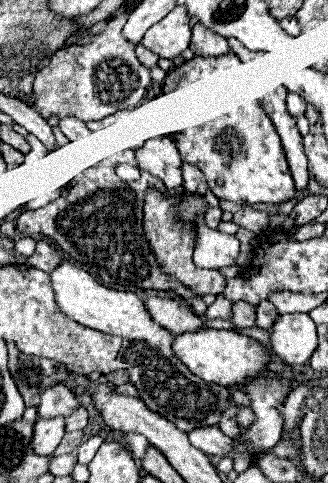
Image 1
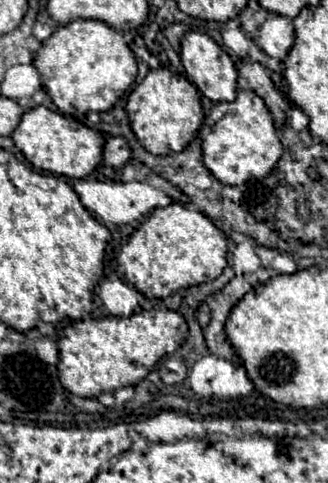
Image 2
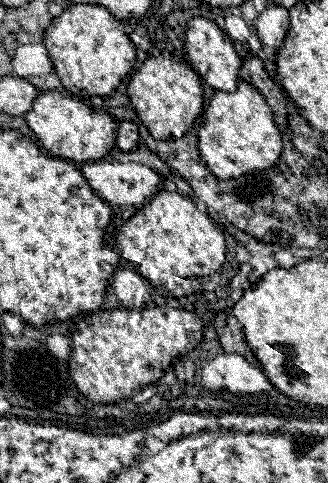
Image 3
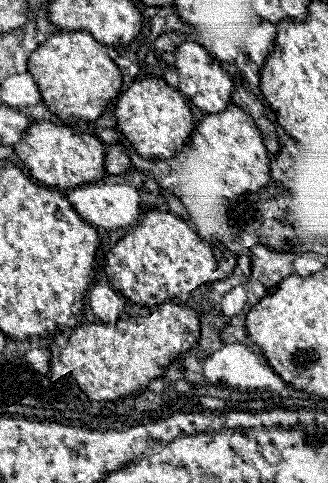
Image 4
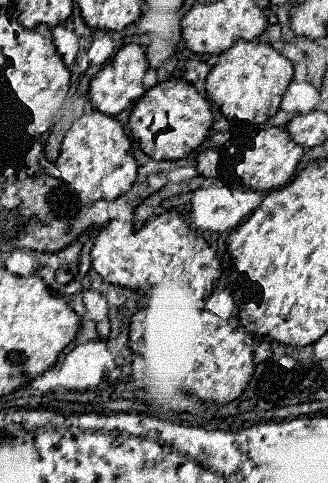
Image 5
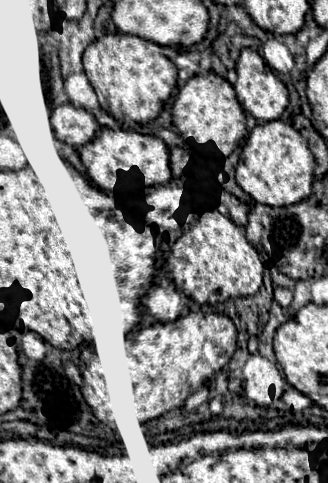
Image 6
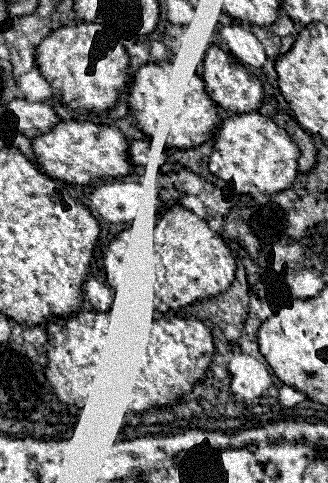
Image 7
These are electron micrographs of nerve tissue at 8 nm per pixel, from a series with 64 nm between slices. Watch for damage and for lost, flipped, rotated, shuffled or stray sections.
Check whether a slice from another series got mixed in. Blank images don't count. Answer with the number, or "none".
1

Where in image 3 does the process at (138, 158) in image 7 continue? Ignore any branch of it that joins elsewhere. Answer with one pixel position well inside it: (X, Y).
(127, 135)

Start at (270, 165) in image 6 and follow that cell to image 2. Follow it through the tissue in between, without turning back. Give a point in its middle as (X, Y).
(240, 143)

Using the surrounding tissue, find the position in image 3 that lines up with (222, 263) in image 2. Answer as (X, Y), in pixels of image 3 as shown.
(218, 257)

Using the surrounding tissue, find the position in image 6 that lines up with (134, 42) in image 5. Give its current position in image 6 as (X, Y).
(247, 42)

